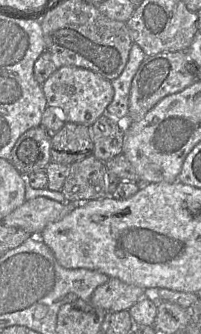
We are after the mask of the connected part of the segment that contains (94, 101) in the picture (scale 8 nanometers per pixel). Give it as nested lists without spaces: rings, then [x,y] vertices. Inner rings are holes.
[[[62,66],[43,84],[42,89],[49,108],[59,111],[66,122],[91,126],[106,113],[114,97],[111,81],[96,73],[75,66]]]

